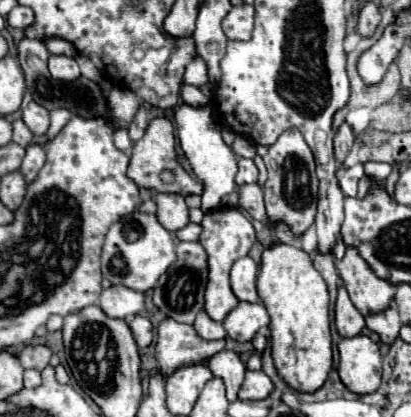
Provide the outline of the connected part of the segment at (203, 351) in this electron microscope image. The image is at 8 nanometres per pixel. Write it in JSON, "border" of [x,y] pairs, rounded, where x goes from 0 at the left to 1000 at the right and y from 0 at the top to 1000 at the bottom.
{"border":[[[401,763],[382,787],[377,859],[397,897],[421,897],[431,882],[499,873],[518,849],[547,835],[547,815],[494,815],[470,782]]]}

